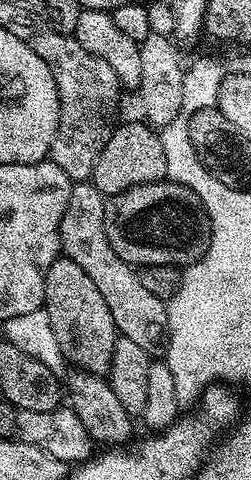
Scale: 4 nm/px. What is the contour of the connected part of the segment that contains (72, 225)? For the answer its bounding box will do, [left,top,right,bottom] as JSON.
[59,182,167,350]

